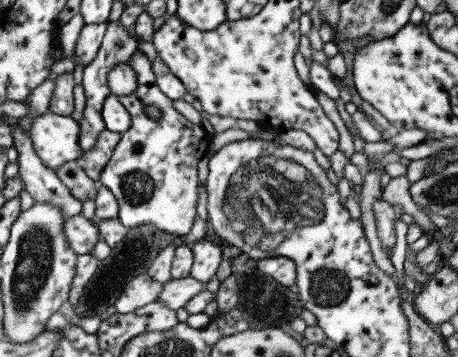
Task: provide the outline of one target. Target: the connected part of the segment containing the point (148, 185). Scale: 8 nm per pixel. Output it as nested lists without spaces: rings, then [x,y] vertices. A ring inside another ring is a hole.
[[[137,48],[128,63],[135,72],[137,86],[131,94],[117,98],[130,114],[130,125],[125,132],[120,133],[120,139],[101,169],[97,181],[114,195],[118,206],[116,218],[125,228],[152,224],[169,234],[184,236],[189,232],[195,218],[197,182],[202,181],[202,164],[210,146],[210,134],[207,134],[200,124],[192,124],[171,107],[172,100],[155,84],[154,72],[143,52]],[[147,105],[156,106],[160,110],[160,118],[149,118],[143,112],[144,106]]]

